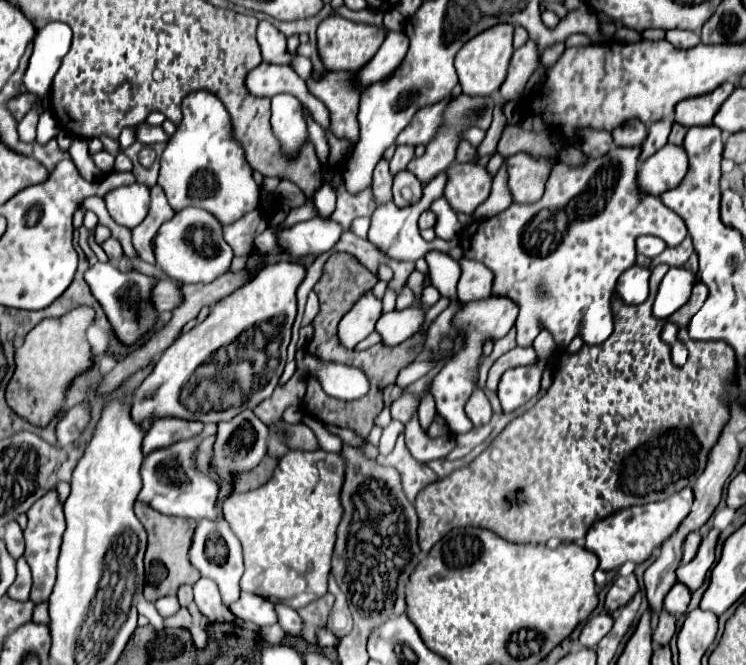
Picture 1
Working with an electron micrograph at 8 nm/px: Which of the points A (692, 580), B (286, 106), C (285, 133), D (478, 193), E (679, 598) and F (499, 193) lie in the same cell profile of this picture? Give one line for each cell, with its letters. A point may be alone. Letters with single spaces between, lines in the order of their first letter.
A
B C
D
E
F

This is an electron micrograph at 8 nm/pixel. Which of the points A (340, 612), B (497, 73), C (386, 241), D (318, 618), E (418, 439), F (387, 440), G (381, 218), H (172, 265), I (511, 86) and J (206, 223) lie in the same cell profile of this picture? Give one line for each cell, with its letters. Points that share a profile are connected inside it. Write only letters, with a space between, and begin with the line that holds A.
A
B
C G
D
E
F
H J
I

